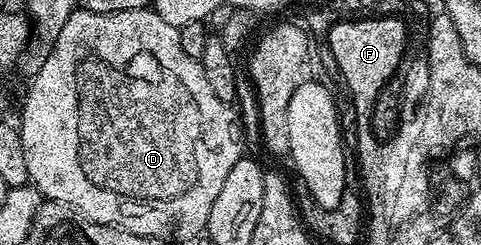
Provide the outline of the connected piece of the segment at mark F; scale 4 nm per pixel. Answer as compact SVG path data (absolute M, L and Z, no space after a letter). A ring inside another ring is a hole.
M378 17L376 19L358 19L356 21L337 20L328 31L328 44L334 53L339 67L341 80L344 79L352 97L356 120L355 131L366 127L368 135L376 133L374 128L374 107L378 97L383 94L386 83L397 69L404 49L408 46L408 36L401 18ZM374 81L374 87L368 83Z

